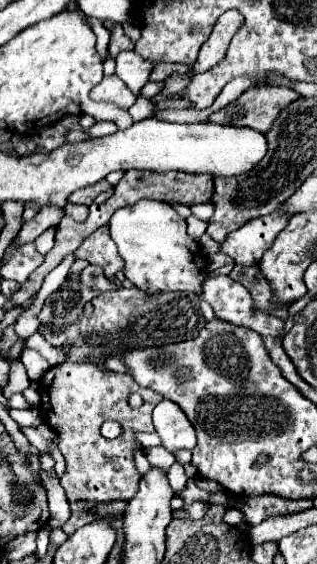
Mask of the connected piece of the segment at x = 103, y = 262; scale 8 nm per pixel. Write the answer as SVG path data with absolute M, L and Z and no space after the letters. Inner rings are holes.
M108 225L96 229L92 235L84 239L84 243L74 251L76 259L86 259L90 265L98 265L104 269L104 275L114 281L116 273L122 271L124 261L120 259L116 245L110 237Z

